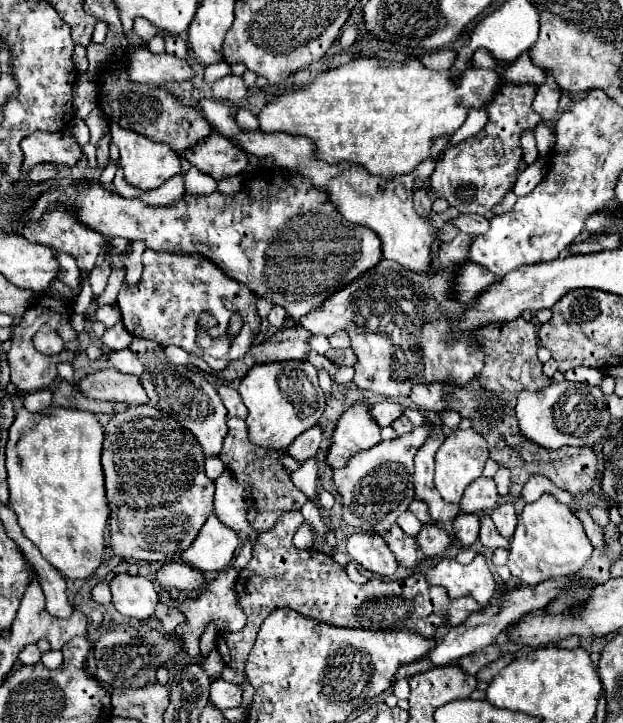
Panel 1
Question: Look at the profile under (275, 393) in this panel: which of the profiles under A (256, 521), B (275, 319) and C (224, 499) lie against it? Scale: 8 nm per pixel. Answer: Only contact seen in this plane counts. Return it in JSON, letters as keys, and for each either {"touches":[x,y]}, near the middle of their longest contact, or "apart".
{"A":{"touches":[259,445]},"B":"apart","C":"apart"}

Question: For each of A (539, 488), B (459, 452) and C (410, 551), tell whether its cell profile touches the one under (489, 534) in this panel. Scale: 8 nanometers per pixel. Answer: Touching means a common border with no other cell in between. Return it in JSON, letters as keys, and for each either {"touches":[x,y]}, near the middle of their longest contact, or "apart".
{"A":"apart","B":"apart","C":"apart"}

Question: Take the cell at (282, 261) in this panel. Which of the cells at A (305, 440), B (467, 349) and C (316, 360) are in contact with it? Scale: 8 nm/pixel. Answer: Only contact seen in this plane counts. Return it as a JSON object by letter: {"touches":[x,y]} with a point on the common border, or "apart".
{"A":"apart","B":{"touches":[339,290]},"C":"apart"}

